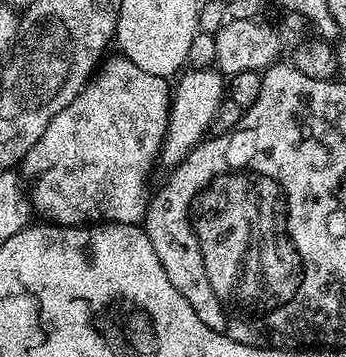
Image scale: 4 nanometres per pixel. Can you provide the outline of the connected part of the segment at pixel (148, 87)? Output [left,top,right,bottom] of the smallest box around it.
[23,56,171,226]

